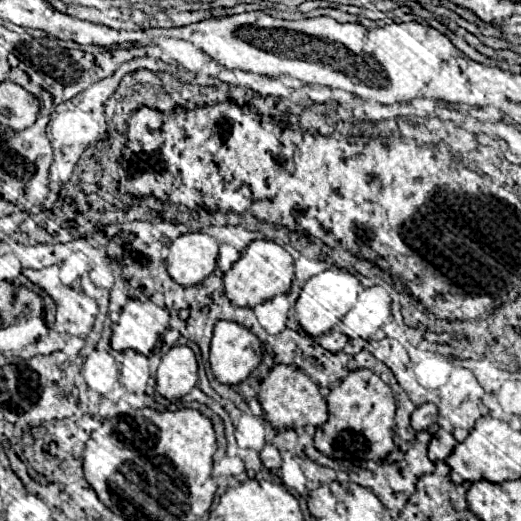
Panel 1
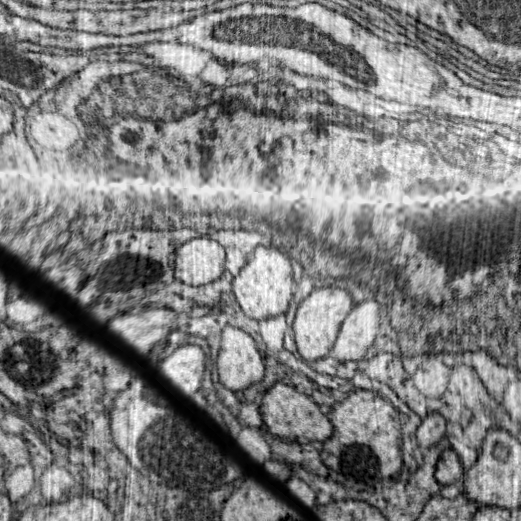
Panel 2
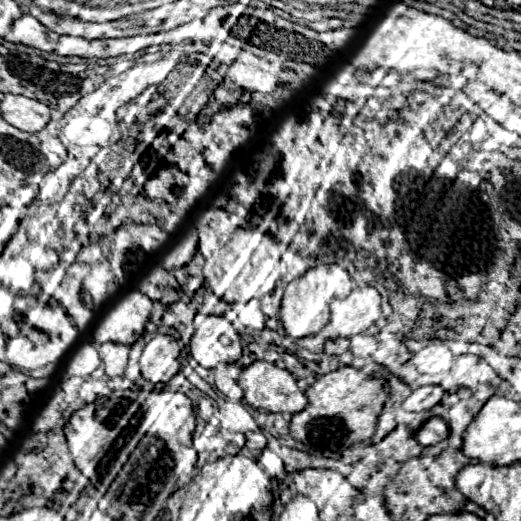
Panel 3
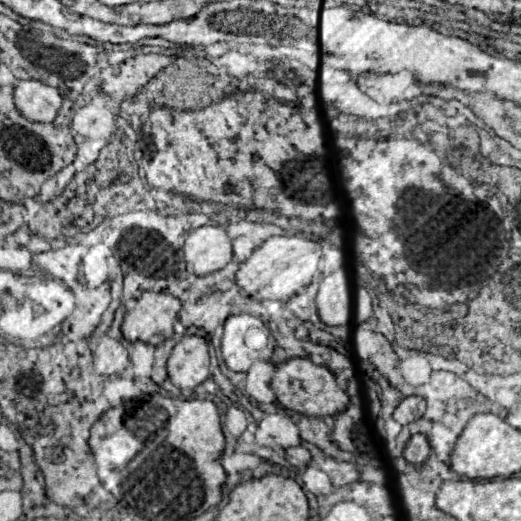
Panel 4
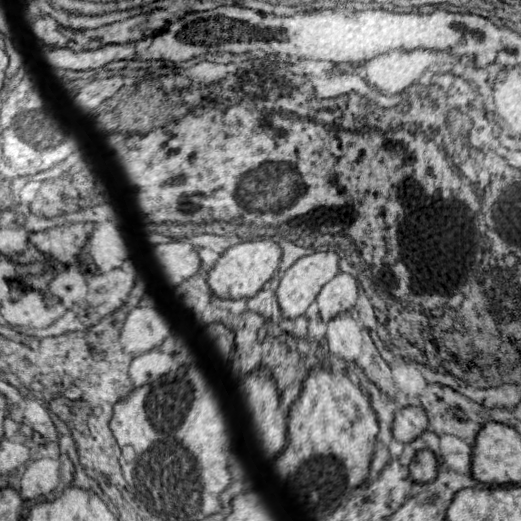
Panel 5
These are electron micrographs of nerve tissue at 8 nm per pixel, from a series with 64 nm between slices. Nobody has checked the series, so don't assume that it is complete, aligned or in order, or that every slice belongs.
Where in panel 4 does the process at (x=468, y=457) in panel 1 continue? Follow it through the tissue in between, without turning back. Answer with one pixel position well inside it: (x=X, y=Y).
(x=488, y=449)

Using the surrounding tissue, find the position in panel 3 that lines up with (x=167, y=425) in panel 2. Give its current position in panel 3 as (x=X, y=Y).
(x=119, y=446)

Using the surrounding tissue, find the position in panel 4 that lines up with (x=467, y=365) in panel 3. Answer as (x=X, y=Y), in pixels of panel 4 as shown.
(x=444, y=381)

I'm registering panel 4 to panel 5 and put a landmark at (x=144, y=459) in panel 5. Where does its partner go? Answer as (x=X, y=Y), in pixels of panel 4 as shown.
(x=132, y=466)

